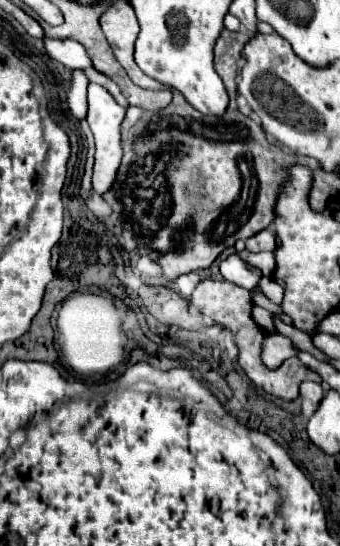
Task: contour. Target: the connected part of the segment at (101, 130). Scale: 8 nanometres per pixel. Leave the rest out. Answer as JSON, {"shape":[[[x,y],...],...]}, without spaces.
{"shape":[[[89,84],[87,88],[87,100],[89,100],[89,110],[87,110],[87,124],[93,132],[95,138],[95,164],[93,164],[93,190],[97,194],[107,192],[109,184],[113,184],[119,162],[121,162],[121,140],[119,140],[119,126],[125,116],[125,108],[121,108],[113,96],[99,84]]]}

